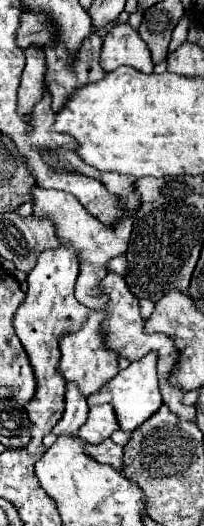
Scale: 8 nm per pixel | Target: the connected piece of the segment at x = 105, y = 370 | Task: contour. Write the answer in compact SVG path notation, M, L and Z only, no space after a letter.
M91 311L87 323L83 325L81 331L77 333L67 333L65 339L61 339L61 361L57 371L67 379L73 381L83 397L89 397L91 393L99 391L109 377L115 377L119 367L117 367L117 355L109 349L103 347L103 333L101 333L101 321L103 321L103 313L101 311Z

